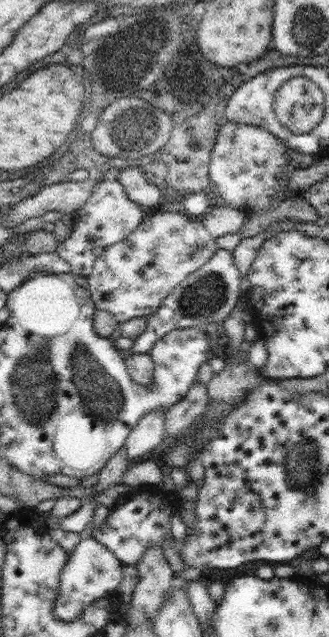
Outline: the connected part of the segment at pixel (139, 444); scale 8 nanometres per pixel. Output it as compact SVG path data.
M158 407L151 413L146 413L139 423L129 432L125 440L126 458L140 461L155 449L164 439L165 409Z

